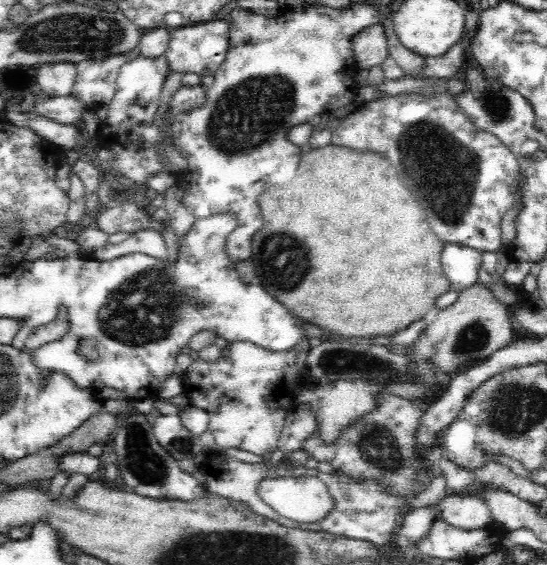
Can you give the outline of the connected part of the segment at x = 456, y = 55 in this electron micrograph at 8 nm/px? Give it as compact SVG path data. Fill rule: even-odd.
M461 39L456 41L444 55L434 58L426 58L424 73L417 78L423 77L447 77L454 79L455 73L458 73L464 65L466 54L471 47L470 39Z

